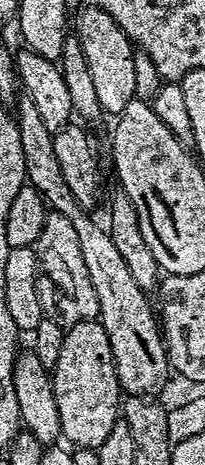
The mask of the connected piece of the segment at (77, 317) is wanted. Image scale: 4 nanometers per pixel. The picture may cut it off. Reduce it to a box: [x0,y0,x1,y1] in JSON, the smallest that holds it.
[32,212,98,327]

